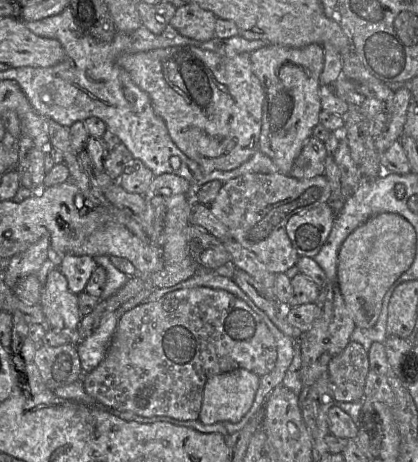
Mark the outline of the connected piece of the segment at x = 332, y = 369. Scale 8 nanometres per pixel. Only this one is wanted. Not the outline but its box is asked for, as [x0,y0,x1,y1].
[324,340,369,404]

